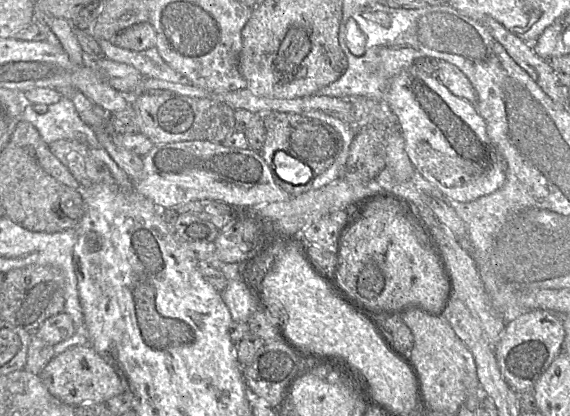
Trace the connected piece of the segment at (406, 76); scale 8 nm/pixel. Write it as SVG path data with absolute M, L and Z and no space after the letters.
M413 64L392 79L384 101L397 117L405 141L405 151L415 172L419 172L447 199L471 202L503 186L506 179L505 163L487 135L484 119L473 104L453 95L436 76L418 70Z

